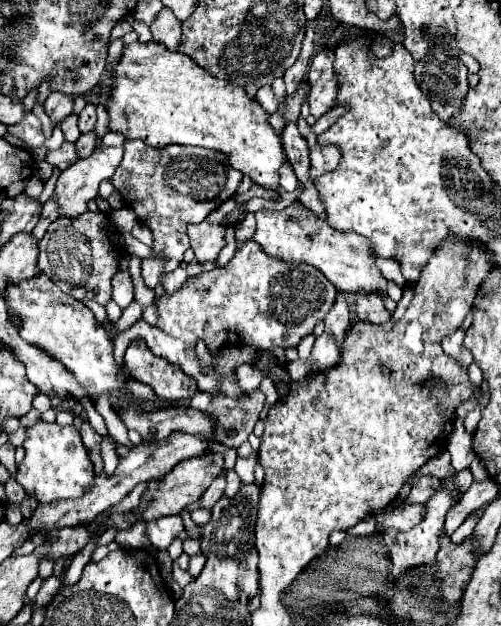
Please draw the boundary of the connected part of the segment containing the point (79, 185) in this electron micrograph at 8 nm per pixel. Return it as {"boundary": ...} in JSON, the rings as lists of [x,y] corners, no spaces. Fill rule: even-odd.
{"boundary":[[[100,146],[100,148],[94,150],[92,156],[74,162],[70,168],[66,168],[58,176],[56,188],[54,188],[54,194],[52,194],[52,200],[58,204],[60,218],[78,218],[80,214],[84,214],[88,210],[88,202],[94,200],[96,194],[98,194],[98,184],[102,180],[106,180],[106,178],[112,178],[114,170],[120,164],[122,154],[124,154],[122,148],[106,148],[106,146]]]}

